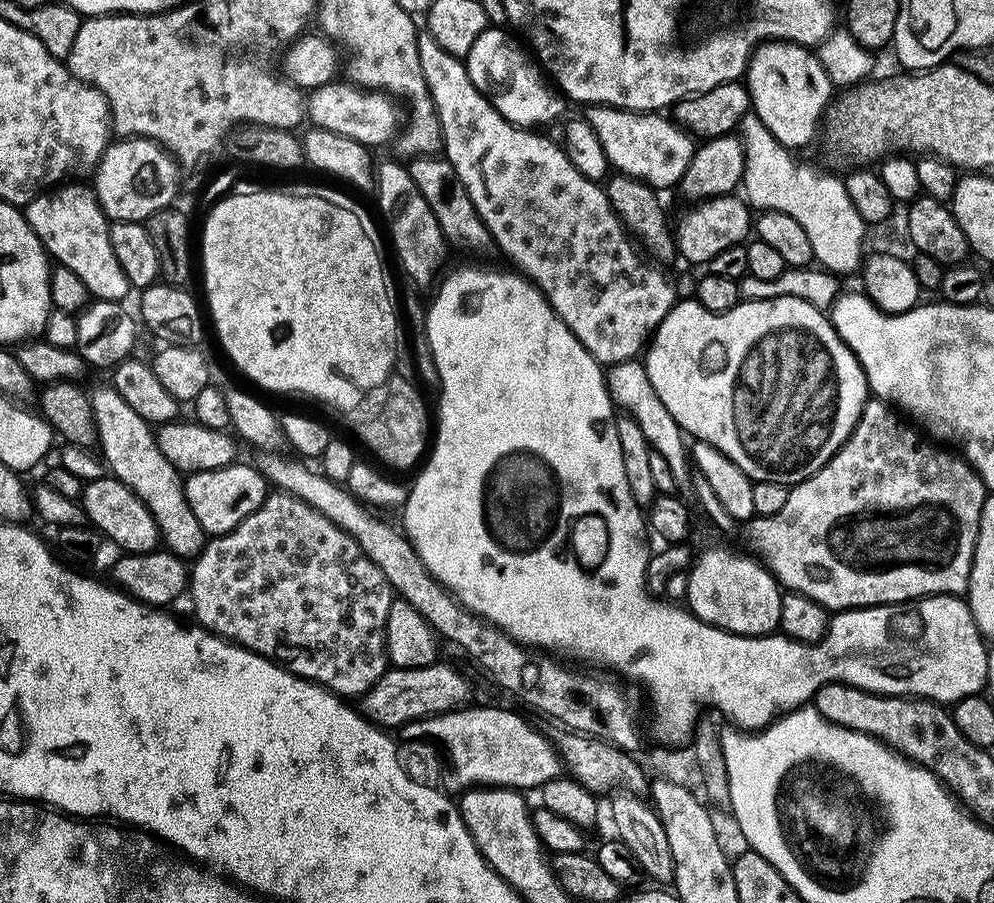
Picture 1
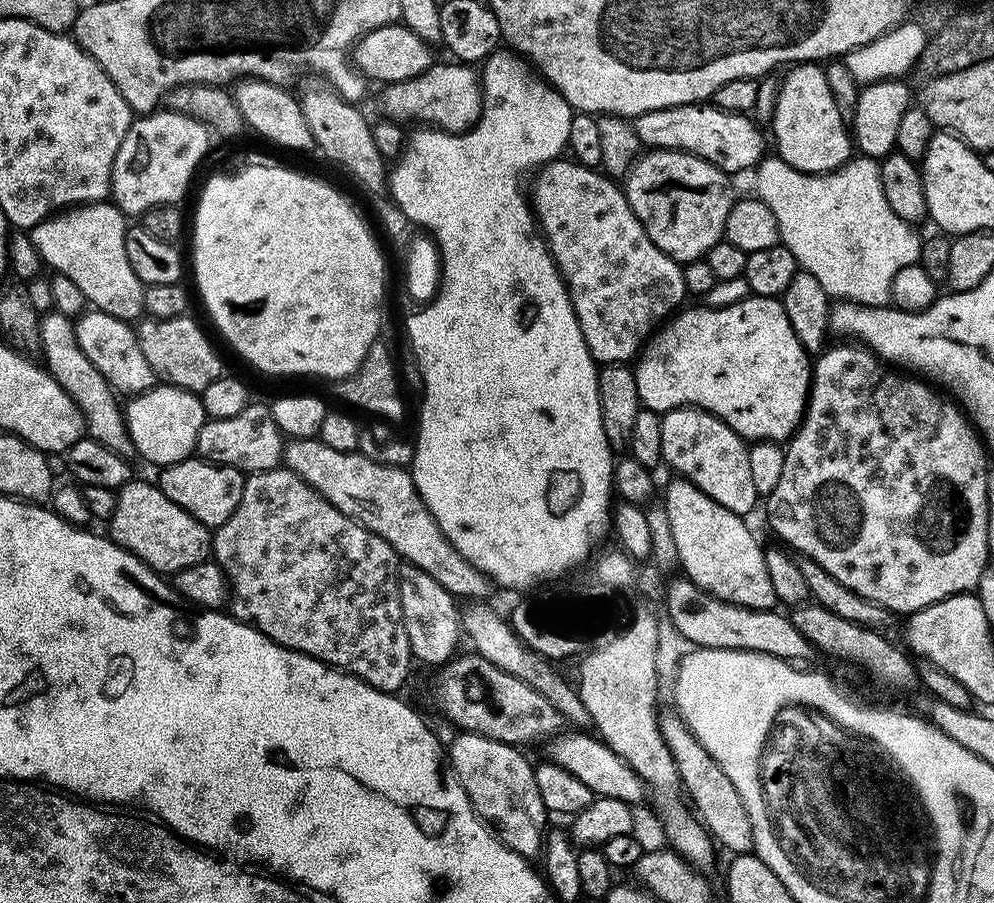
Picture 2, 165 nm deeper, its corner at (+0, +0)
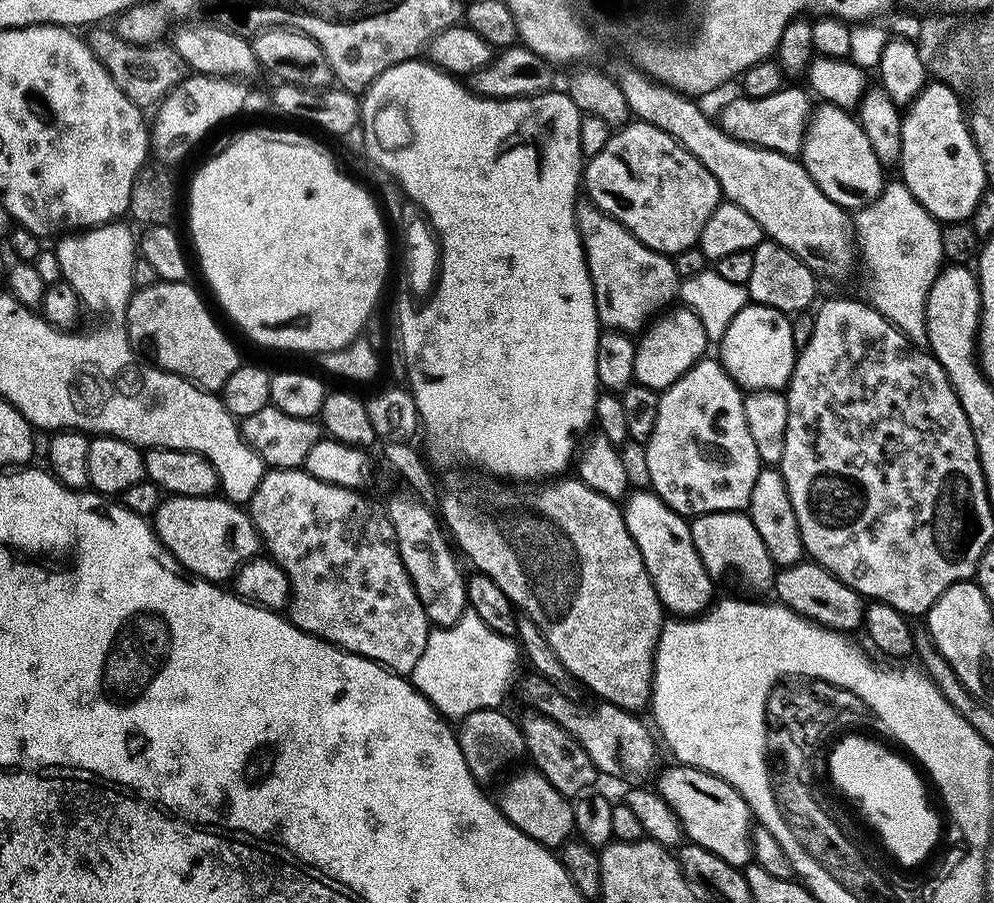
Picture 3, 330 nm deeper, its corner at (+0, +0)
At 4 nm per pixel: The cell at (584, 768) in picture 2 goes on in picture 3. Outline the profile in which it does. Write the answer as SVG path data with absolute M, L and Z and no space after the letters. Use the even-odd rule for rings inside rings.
M672 762L672 765L660 777L658 776L655 777L657 780L654 780L654 787L660 793L660 797L668 803L670 810L674 810L674 814L680 820L680 825L684 828L685 837L691 843L718 854L718 858L722 858L722 862L730 862L730 866L738 869L743 869L753 859L754 817L752 810L742 798L742 794L738 794L738 790L734 790L734 786L730 786L730 782L718 778L712 772L704 772L700 768L691 768L688 764L679 762Z

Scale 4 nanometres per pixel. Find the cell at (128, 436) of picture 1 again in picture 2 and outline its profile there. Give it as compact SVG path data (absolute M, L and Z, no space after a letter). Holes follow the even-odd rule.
M55 310L41 315L39 355L44 356L43 367L48 369L58 386L62 386L62 390L66 390L66 394L70 394L72 401L80 408L80 413L84 415L87 435L102 442L104 446L110 446L120 456L131 457L134 449L124 421L121 401L116 401L117 393L106 382L106 378L98 374L98 366L94 366L94 362L90 362L90 358L82 354L73 317Z

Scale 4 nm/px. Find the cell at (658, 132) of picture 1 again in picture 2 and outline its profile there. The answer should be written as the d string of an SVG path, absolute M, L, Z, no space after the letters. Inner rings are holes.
M712 102L643 112L641 116L635 117L634 123L640 143L645 149L689 152L729 174L744 172L747 168L748 171L755 169L766 155L765 133L751 115L727 112Z

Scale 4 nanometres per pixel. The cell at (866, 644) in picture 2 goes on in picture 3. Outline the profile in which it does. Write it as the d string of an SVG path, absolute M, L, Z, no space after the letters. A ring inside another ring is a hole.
M811 558L780 568L776 573L775 592L775 599L779 603L824 628L833 628L835 632L852 634L855 628L857 631L864 623L865 597Z

